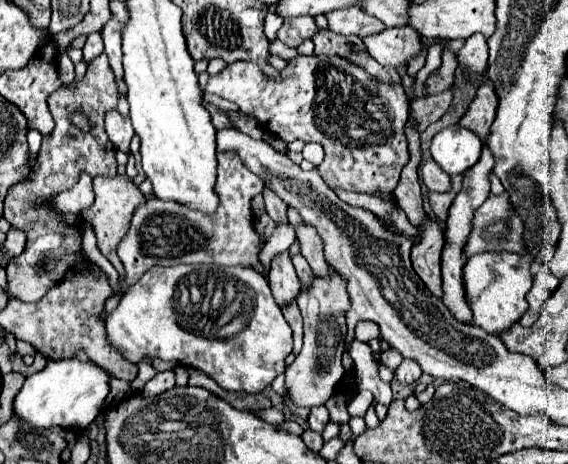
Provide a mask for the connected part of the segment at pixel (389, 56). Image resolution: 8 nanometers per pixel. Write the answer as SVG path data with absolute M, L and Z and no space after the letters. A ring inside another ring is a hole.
M411 26L387 28L381 34L367 36L365 46L381 66L399 68L407 66L411 58L419 56L423 50L423 38Z

